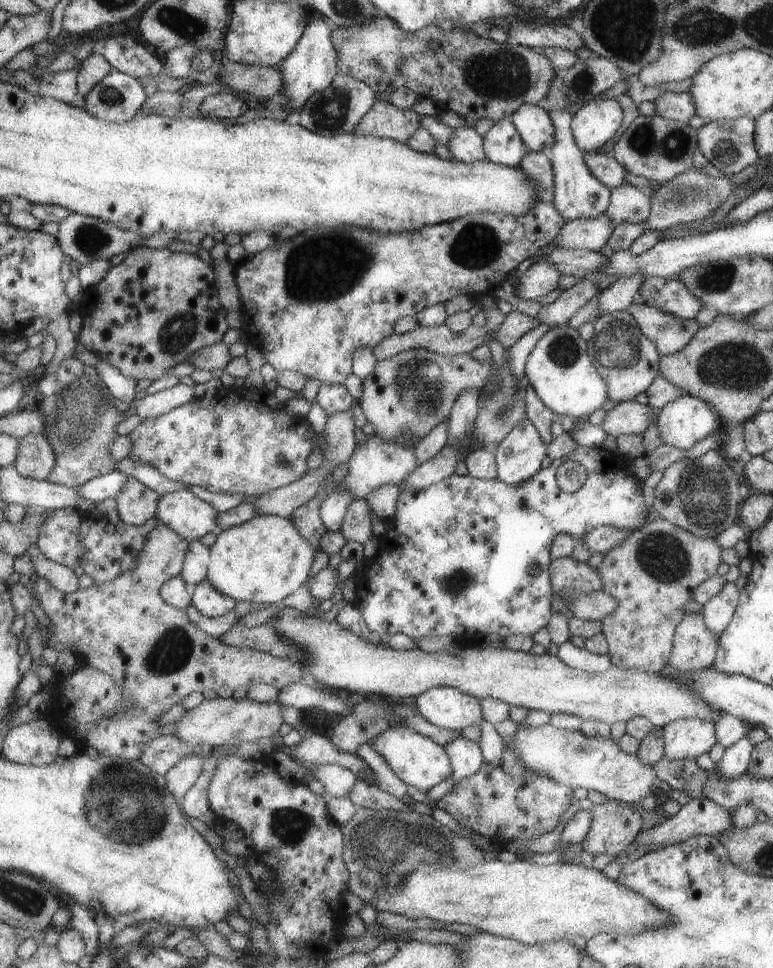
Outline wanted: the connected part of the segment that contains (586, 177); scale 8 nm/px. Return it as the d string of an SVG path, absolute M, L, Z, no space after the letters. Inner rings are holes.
M555 70L555 76L550 80L549 92L547 92L542 107L546 110L554 126L554 141L548 151L551 168L554 174L553 200L551 204L556 208L564 221L580 219L585 217L596 217L604 212L609 202L610 188L602 185L585 166L583 153L575 144L570 120L572 114L567 112L565 106L568 104L566 94L562 89L564 70Z

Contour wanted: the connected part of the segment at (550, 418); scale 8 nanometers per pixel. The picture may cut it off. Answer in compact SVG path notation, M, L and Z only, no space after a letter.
M530 385L526 388L524 401L526 418L529 419L529 422L537 430L541 441L545 445L549 444L553 440L550 435L550 426L553 422L559 420L559 416L541 402L541 399L535 394Z

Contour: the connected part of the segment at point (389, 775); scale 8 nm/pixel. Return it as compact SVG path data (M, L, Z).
M363 743L358 753L370 764L372 770L376 772L376 779L381 790L390 792L393 796L400 798L407 804L410 800L409 794L407 794L408 784L405 784L403 779L400 779L398 774L395 774L392 766L375 750L372 743Z

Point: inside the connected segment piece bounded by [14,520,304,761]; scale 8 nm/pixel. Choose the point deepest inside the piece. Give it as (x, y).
(125, 628)

